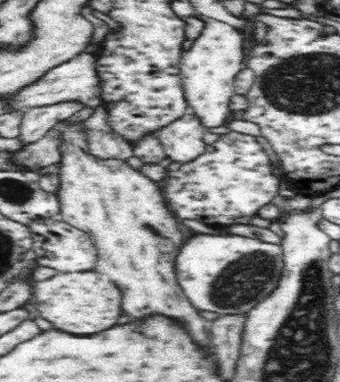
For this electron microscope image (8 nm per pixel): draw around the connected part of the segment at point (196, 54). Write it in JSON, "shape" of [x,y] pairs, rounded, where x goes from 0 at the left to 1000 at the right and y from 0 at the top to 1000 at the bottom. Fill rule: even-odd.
{"shape":[[[588,45],[588,50],[600,50],[606,71],[568,107],[559,128],[535,141],[526,170],[529,212],[541,236],[544,270],[553,272],[553,296],[576,304],[576,312],[591,317],[594,335],[635,335],[665,327],[665,317],[676,306],[676,262],[691,246],[691,207],[712,181],[712,160],[718,160],[721,147],[718,94],[688,71],[653,55],[629,55],[629,50],[612,50],[612,45]]]}

